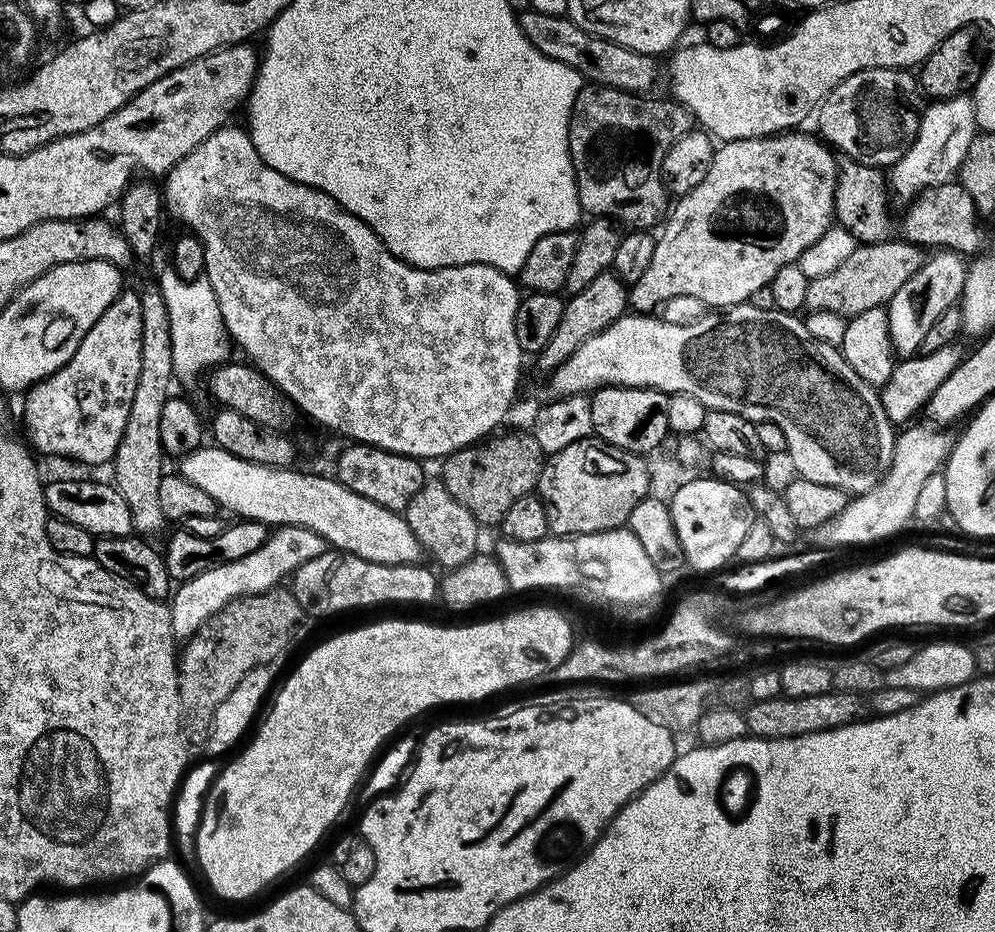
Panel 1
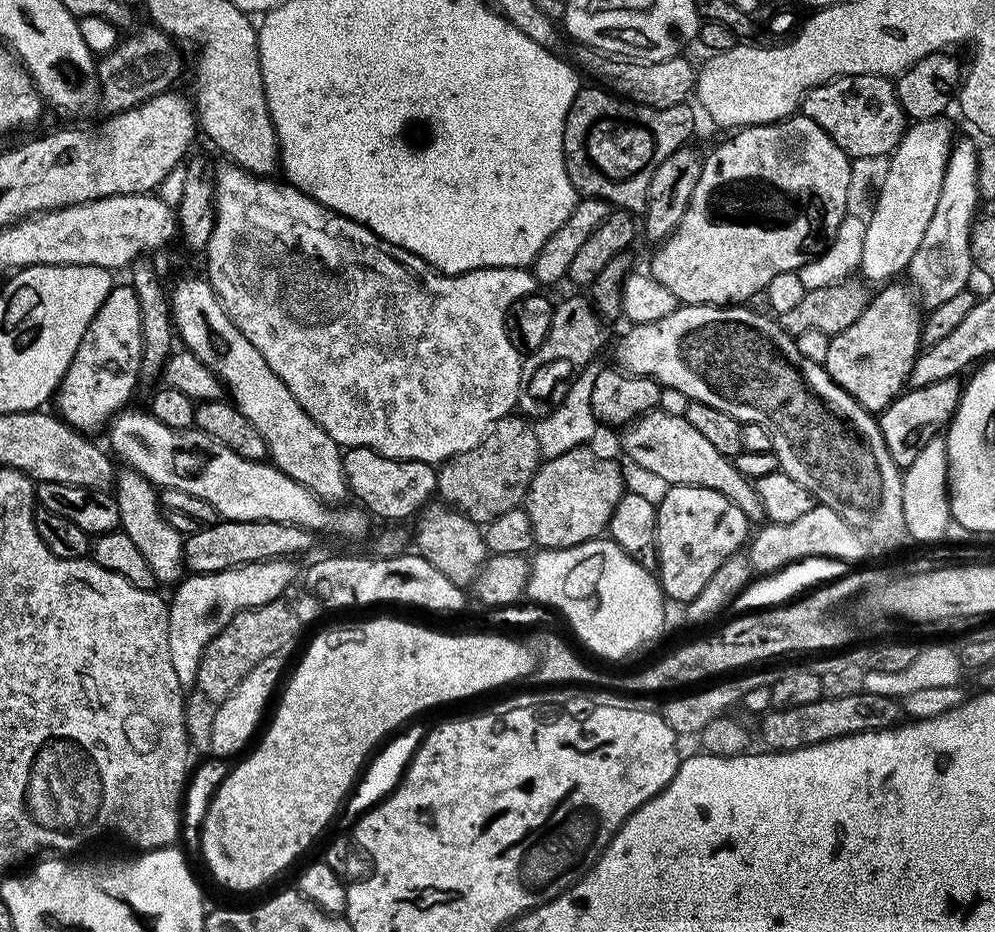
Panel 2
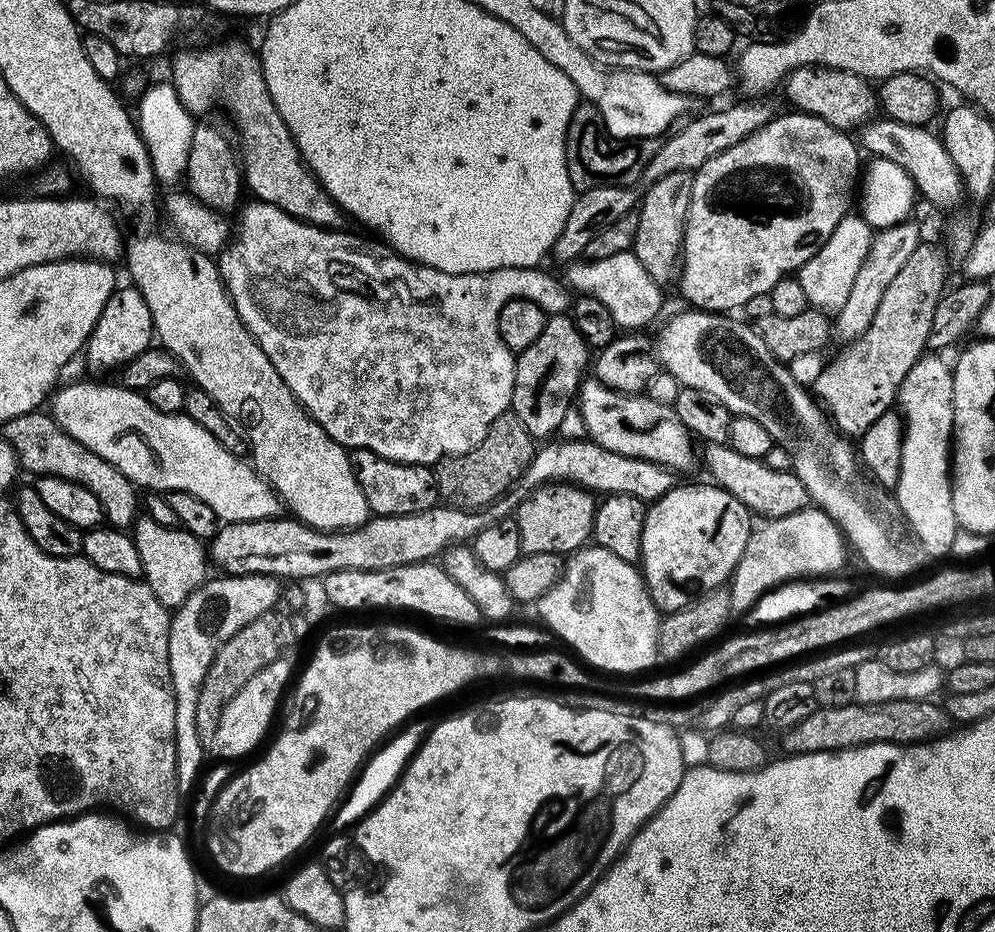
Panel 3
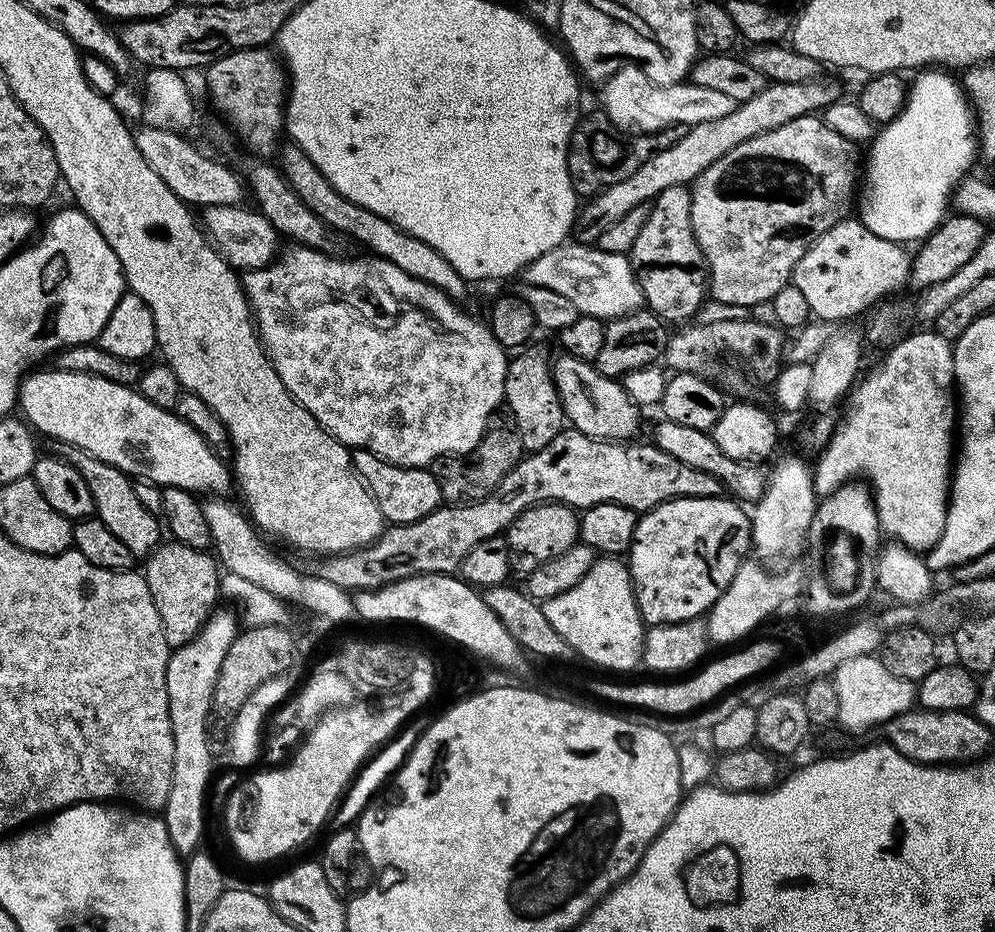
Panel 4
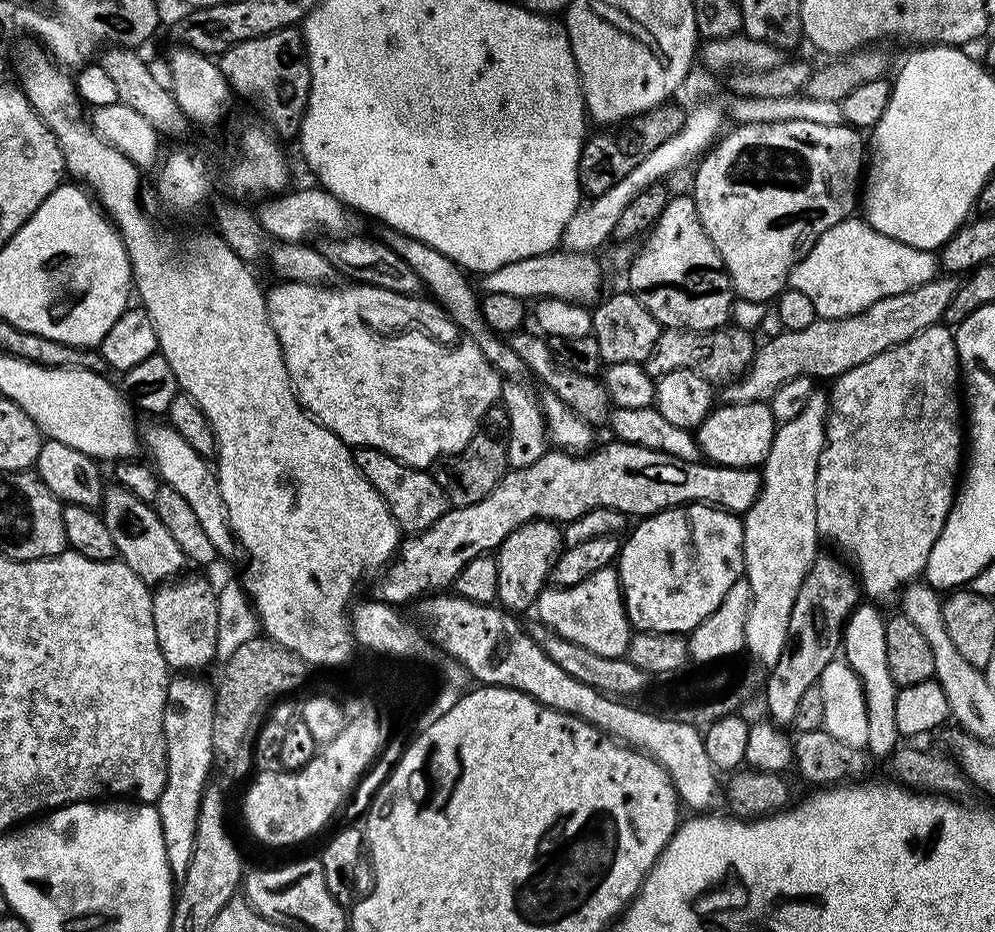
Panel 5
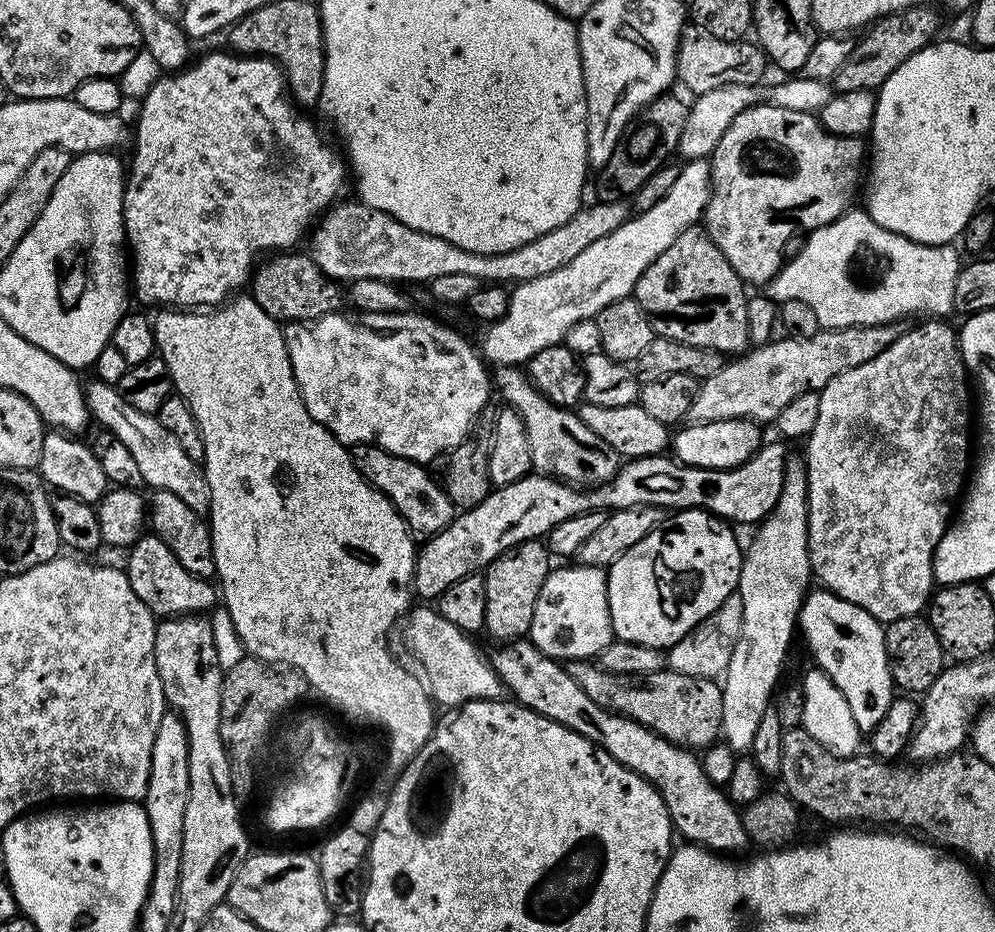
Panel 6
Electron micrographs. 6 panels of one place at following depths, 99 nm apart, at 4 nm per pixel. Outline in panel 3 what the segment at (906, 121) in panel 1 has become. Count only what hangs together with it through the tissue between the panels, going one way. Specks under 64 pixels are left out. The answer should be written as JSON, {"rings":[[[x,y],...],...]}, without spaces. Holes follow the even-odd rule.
{"rings":[[[809,66],[796,68],[782,81],[782,89],[788,95],[791,107],[797,112],[822,118],[830,126],[856,130],[873,119],[878,112],[878,92],[863,76],[841,68]]]}

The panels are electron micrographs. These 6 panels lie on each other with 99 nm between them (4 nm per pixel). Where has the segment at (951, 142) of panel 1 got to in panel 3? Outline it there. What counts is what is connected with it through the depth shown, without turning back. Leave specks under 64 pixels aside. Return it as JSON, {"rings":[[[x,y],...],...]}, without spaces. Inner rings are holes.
{"rings":[[[912,223],[895,224],[890,228],[879,229],[873,235],[866,262],[862,262],[862,270],[858,270],[858,278],[854,278],[854,286],[846,302],[835,313],[834,336],[837,341],[857,340],[866,330],[866,326],[874,322],[874,313],[882,303],[882,294],[886,294],[886,286],[890,286],[890,282],[898,275],[898,270],[906,266],[906,258],[910,258],[910,254],[914,254],[914,250],[922,242],[919,226]]]}

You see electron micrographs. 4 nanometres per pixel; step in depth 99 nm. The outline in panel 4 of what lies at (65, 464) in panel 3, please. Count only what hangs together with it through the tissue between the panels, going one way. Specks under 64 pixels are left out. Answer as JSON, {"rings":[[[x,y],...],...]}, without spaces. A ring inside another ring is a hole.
{"rings":[[[61,440],[55,441],[54,452],[61,460],[73,464],[78,474],[86,478],[90,486],[90,494],[94,494],[95,515],[102,522],[106,522],[107,528],[128,547],[133,558],[146,558],[162,543],[161,521],[157,513],[146,510],[146,506],[142,506],[138,494],[134,494],[134,483],[128,473],[102,462],[102,458],[94,458],[94,454],[78,446]]]}

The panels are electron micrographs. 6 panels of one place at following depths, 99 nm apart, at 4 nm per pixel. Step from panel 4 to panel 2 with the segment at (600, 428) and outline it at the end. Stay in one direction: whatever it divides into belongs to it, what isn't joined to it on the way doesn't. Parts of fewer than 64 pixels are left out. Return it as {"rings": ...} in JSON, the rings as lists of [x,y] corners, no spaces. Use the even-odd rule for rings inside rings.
{"rings":[[[655,408],[625,427],[622,446],[627,459],[653,472],[668,485],[690,485],[714,490],[730,498],[750,522],[765,519],[764,507],[753,481],[737,470],[736,465],[717,449],[684,416],[666,414]]]}

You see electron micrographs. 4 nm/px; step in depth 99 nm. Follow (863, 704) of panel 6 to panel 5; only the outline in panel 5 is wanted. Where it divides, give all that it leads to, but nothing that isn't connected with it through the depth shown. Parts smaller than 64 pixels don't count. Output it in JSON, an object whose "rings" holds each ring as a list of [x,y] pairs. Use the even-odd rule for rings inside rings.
{"rings":[[[872,604],[857,605],[855,611],[849,616],[844,628],[842,641],[842,654],[847,663],[860,678],[863,686],[867,706],[867,751],[874,751],[876,746],[876,723],[884,724],[884,745],[880,752],[884,758],[891,757],[899,747],[901,734],[895,721],[896,693],[898,686],[893,682],[889,663],[886,660],[886,620]]]}

